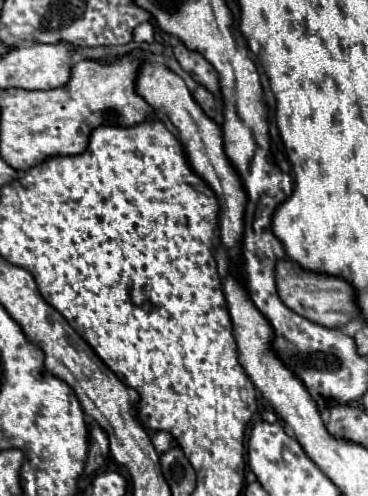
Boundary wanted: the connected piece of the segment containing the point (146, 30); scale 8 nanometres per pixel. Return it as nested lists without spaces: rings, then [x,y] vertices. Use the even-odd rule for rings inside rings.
[[[149,22],[139,24],[139,26],[133,30],[133,40],[135,40],[135,42],[147,42],[147,44],[151,44],[151,42],[153,42],[153,26],[151,26]]]

